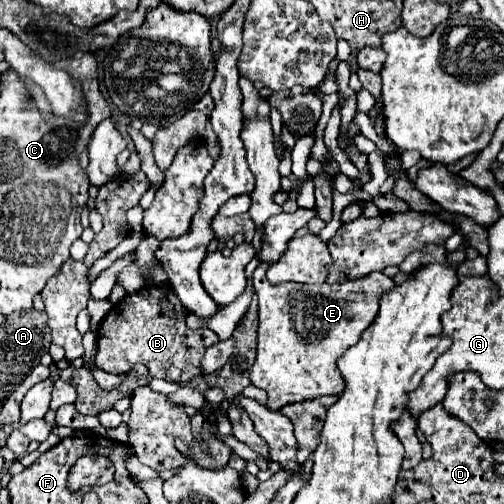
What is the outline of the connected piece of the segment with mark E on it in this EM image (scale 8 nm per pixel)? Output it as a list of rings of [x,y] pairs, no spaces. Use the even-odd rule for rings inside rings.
[[[260,264],[254,270],[254,288],[260,302],[260,326],[258,326],[258,350],[256,362],[248,372],[250,384],[268,392],[268,408],[280,410],[292,402],[304,402],[310,398],[320,398],[328,394],[342,394],[344,380],[338,374],[336,360],[360,340],[360,334],[372,324],[378,312],[378,300],[382,292],[394,288],[394,282],[382,272],[374,272],[370,276],[350,280],[346,284],[282,284],[274,288],[266,280],[268,264]]]

